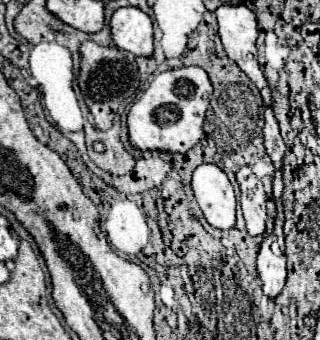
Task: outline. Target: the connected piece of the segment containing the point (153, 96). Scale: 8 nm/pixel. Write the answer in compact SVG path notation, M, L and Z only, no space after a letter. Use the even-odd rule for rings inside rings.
M200 66L174 68L160 72L128 112L130 142L138 150L162 150L186 154L194 144L204 138L204 116L208 100L212 96L212 84L208 74Z

